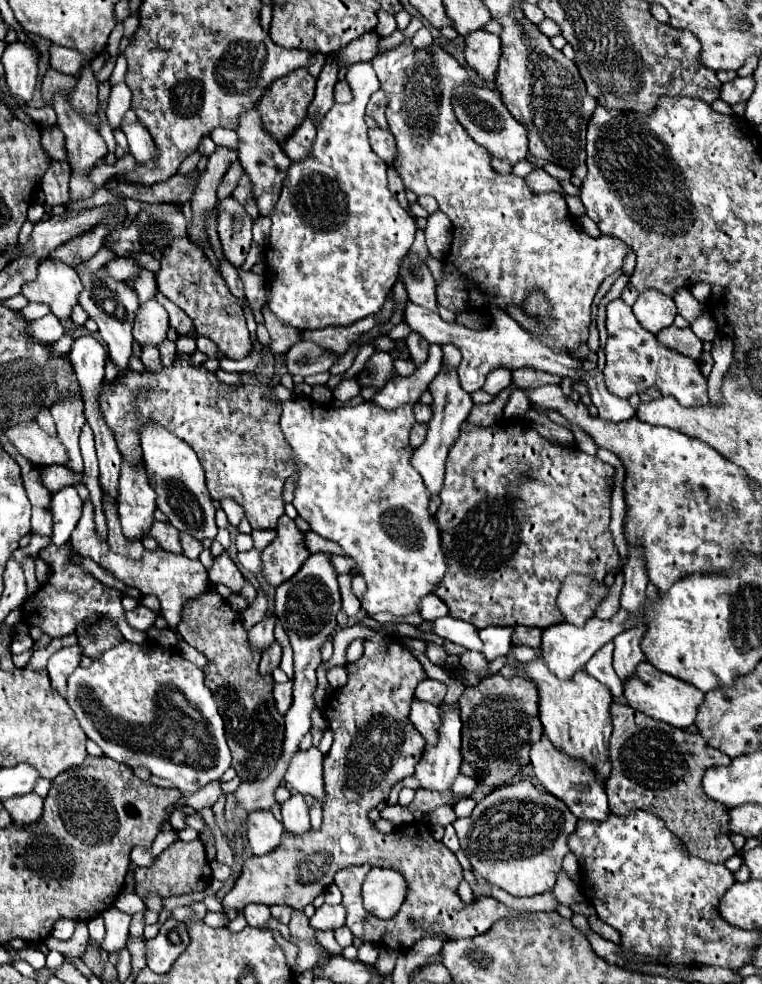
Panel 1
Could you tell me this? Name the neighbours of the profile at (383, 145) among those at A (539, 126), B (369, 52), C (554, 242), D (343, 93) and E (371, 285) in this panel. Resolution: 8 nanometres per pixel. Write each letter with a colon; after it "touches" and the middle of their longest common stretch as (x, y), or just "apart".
A: apart
B: apart
C: touches (395, 143)
D: apart
E: touches (374, 151)

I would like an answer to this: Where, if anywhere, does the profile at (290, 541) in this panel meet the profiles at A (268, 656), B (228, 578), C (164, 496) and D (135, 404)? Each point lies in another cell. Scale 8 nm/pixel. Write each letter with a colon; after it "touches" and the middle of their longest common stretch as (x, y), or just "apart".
A: apart
B: apart
C: apart
D: touches (278, 521)

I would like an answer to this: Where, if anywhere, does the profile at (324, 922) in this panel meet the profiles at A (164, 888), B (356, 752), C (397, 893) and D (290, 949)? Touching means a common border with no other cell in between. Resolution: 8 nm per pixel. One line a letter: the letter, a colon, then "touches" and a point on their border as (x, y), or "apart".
A: apart
B: touches (346, 912)
C: apart
D: apart

